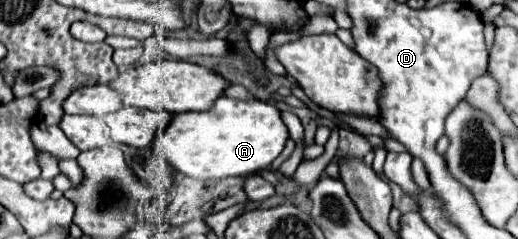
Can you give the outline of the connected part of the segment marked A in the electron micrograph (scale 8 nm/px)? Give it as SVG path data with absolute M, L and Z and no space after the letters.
M221 97L205 113L177 113L171 125L157 137L153 145L155 155L163 155L177 171L195 179L225 179L231 175L251 175L255 171L267 169L283 151L289 139L289 131L281 119L281 111L269 103L249 99L239 101L231 97Z

